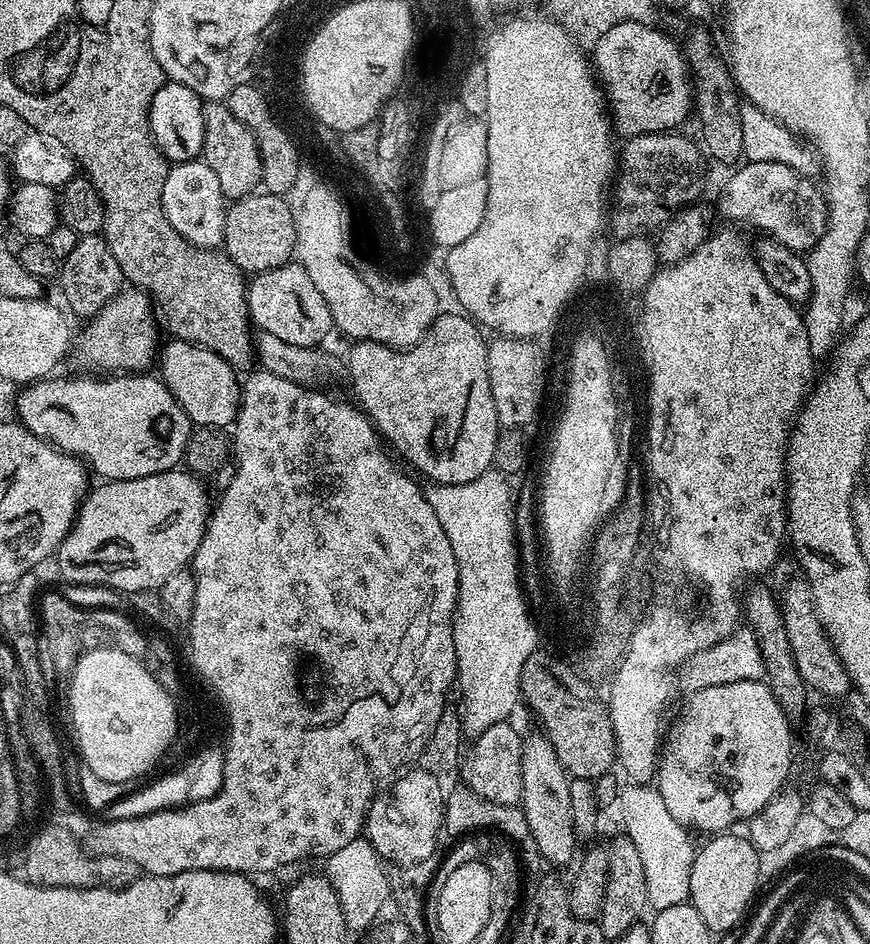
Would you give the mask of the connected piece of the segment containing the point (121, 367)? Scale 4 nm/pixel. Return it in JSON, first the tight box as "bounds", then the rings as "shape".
{"bounds":[80,287,158,374],"shape":[[[129,287],[120,291],[101,312],[87,321],[88,329],[80,340],[80,352],[84,355],[84,364],[92,374],[140,374],[153,367],[158,356],[158,343],[156,344],[156,328],[158,332],[158,316],[147,292]]]}

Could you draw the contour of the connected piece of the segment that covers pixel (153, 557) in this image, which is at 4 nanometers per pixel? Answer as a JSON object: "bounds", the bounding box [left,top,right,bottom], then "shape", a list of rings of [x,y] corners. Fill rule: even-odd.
{"bounds":[54,470,210,594],"shape":[[[188,470],[159,472],[158,474],[150,474],[142,478],[130,478],[129,480],[104,480],[100,482],[97,488],[95,485],[88,495],[80,501],[80,509],[76,511],[76,520],[72,523],[72,528],[66,534],[64,541],[60,543],[60,547],[57,548],[54,563],[60,567],[61,574],[72,584],[101,584],[104,588],[117,588],[123,594],[150,590],[151,588],[160,589],[166,582],[166,578],[185,571],[191,565],[192,555],[198,550],[208,525],[208,517],[210,515],[210,500],[208,504],[208,496],[210,497],[210,492],[206,487],[205,481]]]}

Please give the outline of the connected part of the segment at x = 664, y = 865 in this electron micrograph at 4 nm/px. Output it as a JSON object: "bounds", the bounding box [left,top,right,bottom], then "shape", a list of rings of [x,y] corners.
{"bounds":[618,786,694,910],"shape":[[[628,786],[619,793],[618,809],[624,819],[623,835],[634,842],[638,855],[642,858],[642,866],[646,873],[646,894],[649,905],[659,910],[666,906],[678,906],[688,900],[690,890],[690,870],[694,844],[689,829],[683,828],[670,814],[666,802],[662,802],[662,794],[655,786]]]}

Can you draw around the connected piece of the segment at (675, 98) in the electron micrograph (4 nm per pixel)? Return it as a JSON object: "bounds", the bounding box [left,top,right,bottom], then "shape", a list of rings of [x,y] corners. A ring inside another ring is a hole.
{"bounds":[596,24,694,137],"shape":[[[619,24],[617,28],[612,28],[604,40],[600,40],[600,52],[596,52],[596,64],[600,66],[600,77],[603,78],[604,84],[608,84],[608,92],[611,99],[606,103],[606,107],[612,117],[612,123],[617,133],[621,132],[621,137],[641,136],[642,134],[654,134],[655,132],[671,132],[679,129],[679,124],[683,122],[694,108],[694,89],[692,86],[692,77],[688,67],[688,61],[684,59],[684,50],[679,43],[676,44],[664,32],[659,32],[659,27],[642,26],[641,24]]]}

